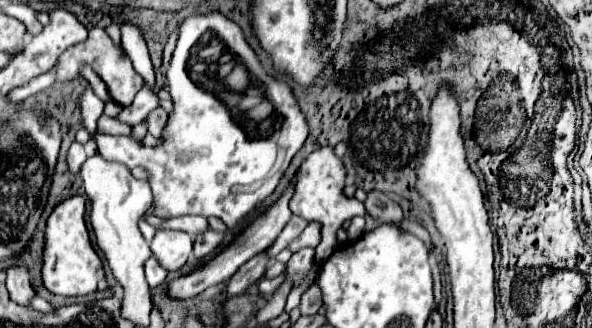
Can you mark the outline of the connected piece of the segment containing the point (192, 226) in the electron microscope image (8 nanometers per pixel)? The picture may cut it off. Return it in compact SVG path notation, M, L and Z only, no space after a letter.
M176 216L170 220L164 220L158 228L172 228L172 230L184 230L186 234L190 234L192 238L204 230L208 230L208 222L206 218L200 216Z

